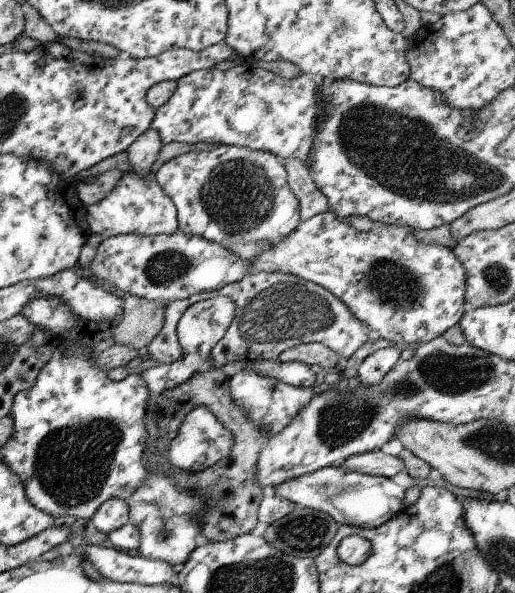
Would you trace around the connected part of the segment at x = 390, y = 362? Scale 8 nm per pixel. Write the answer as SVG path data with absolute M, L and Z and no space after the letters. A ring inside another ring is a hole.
M394 346L375 351L360 365L355 380L367 387L376 386L400 358L400 353Z

